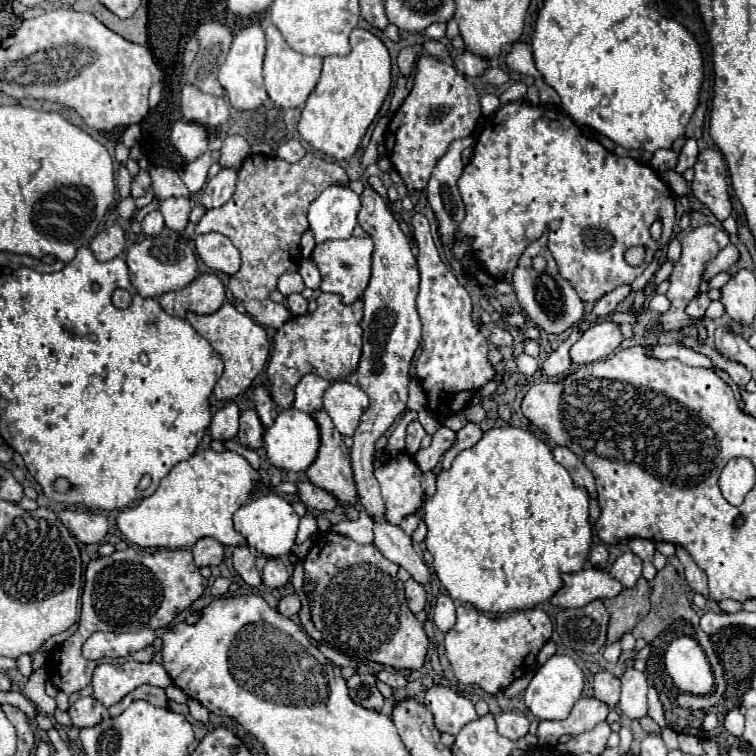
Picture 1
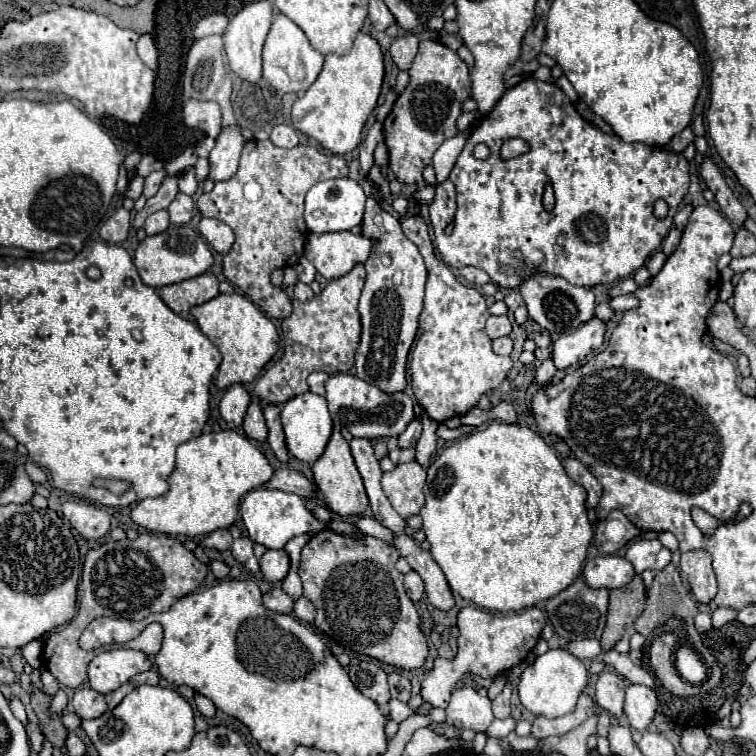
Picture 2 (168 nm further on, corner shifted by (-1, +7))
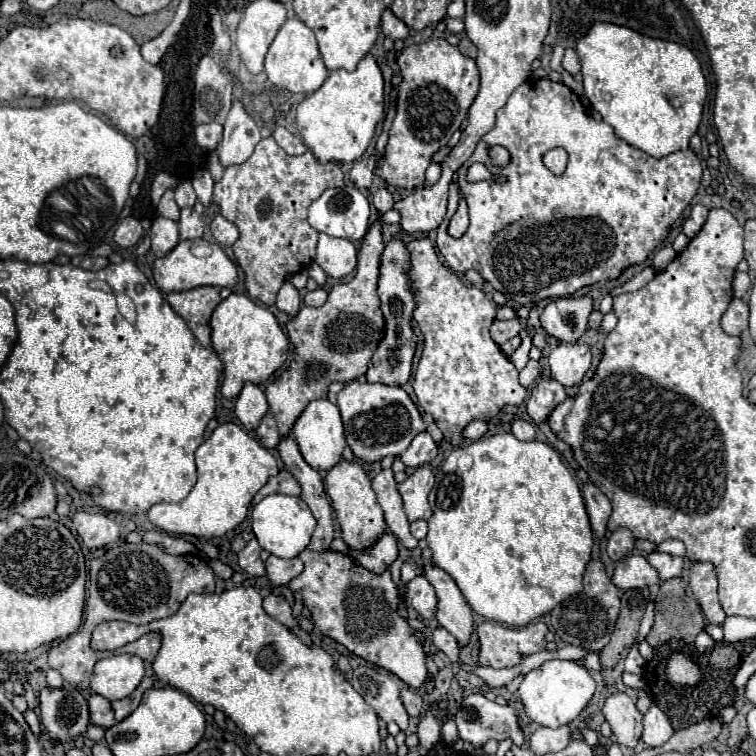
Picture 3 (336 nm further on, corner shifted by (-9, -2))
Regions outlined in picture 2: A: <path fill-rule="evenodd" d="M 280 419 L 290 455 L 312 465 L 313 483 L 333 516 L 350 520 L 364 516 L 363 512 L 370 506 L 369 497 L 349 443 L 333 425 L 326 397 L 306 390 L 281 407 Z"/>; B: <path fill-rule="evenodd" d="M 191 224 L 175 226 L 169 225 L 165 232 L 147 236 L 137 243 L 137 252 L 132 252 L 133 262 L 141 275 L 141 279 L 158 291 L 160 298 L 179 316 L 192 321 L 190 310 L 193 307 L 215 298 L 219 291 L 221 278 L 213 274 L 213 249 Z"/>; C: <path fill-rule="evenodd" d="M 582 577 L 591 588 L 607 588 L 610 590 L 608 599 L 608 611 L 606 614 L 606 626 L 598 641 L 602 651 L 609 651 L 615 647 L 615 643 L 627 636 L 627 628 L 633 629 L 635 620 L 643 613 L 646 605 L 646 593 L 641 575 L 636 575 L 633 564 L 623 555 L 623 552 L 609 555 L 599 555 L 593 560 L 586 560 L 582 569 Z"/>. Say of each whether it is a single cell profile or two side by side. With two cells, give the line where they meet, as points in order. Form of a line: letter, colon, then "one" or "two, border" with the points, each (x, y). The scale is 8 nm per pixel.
A: two, border (335, 428), (331, 432), (322, 453), (312, 465)
B: two, border (211, 271), (162, 285), (156, 289)
C: two, border (636, 575), (626, 584), (621, 587), (614, 587), (610, 591)

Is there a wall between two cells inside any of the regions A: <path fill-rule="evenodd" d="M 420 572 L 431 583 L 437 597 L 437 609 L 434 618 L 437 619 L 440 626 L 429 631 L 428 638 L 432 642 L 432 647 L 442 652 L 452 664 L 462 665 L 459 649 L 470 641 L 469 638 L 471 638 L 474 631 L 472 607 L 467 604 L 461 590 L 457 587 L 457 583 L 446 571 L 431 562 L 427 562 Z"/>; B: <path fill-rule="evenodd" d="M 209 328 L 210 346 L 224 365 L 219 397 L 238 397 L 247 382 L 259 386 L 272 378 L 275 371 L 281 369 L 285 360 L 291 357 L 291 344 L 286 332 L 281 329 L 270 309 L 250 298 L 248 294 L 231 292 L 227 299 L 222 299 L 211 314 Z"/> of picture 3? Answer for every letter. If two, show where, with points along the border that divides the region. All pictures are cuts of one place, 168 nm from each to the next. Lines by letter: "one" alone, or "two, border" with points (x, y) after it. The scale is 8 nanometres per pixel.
A: two, border (439, 626), (443, 627), (461, 646)
B: one

